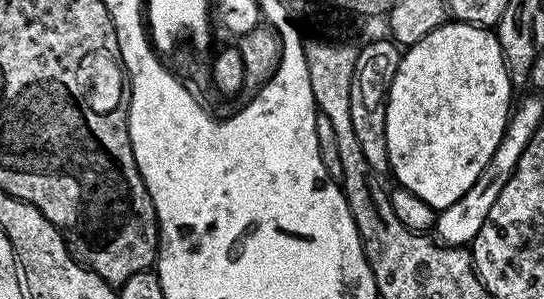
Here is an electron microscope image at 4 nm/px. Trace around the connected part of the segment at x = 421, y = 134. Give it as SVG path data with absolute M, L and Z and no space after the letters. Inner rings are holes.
M448 22L437 30L433 30L425 38L421 38L421 42L410 45L402 53L402 60L397 74L393 78L393 86L389 90L389 98L387 99L389 162L391 163L390 171L395 172L396 178L399 179L396 181L402 187L408 188L413 194L417 194L417 198L425 198L425 202L429 202L429 206L433 206L437 210L453 206L453 202L457 202L457 198L461 198L461 194L465 194L465 190L469 190L469 186L473 186L477 182L481 170L485 170L489 158L493 158L493 154L507 129L507 122L513 107L511 95L513 95L511 79L503 61L503 51L499 45L498 35L486 27L462 22Z

